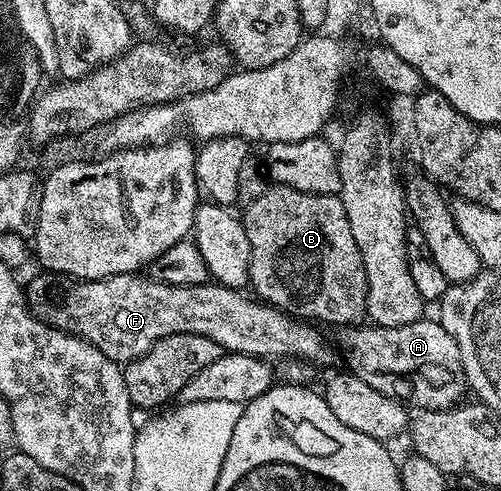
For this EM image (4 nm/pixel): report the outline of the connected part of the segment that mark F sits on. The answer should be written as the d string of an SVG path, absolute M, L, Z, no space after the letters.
M122 273L100 281L75 279L72 285L67 285L67 301L63 301L63 297L59 297L59 301L55 301L55 285L47 285L47 281L40 281L37 275L32 276L29 281L25 285L25 296L36 317L40 317L42 321L52 325L55 329L85 339L93 347L97 347L97 351L101 351L101 355L105 355L111 361L120 363L136 361L138 357L145 355L145 351L151 349L154 341L160 341L169 335L178 333L205 335L205 339L213 339L213 343L217 343L228 353L244 353L250 357L264 359L291 357L287 359L298 359L300 362L316 361L319 365L327 365L331 361L330 347L311 330L314 328L310 324L266 303L260 303L250 296L248 296L249 298L243 297L247 295L240 290L226 289L224 285L218 283L177 287L176 285L167 285L163 281L153 281L147 275Z

